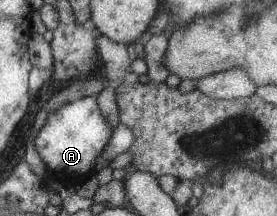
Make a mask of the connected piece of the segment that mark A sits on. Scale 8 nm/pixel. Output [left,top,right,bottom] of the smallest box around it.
[35,96,112,188]

